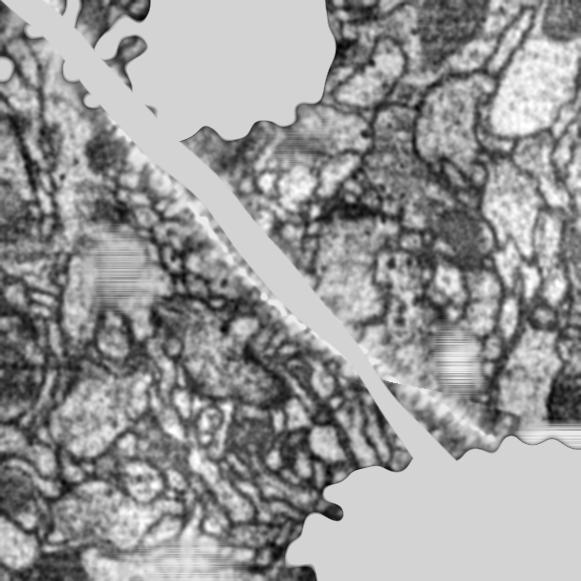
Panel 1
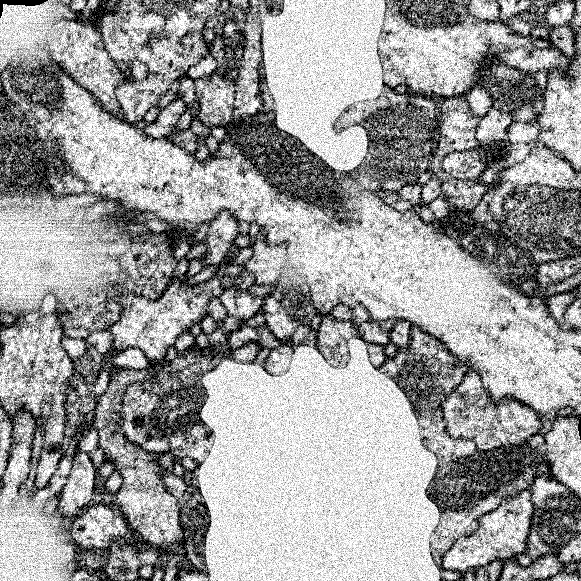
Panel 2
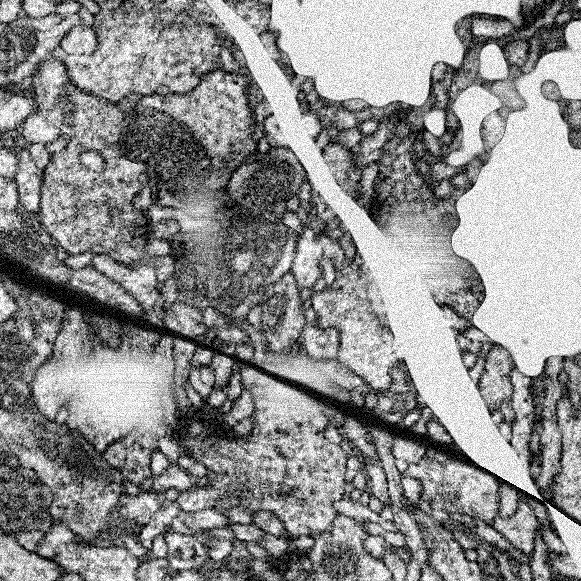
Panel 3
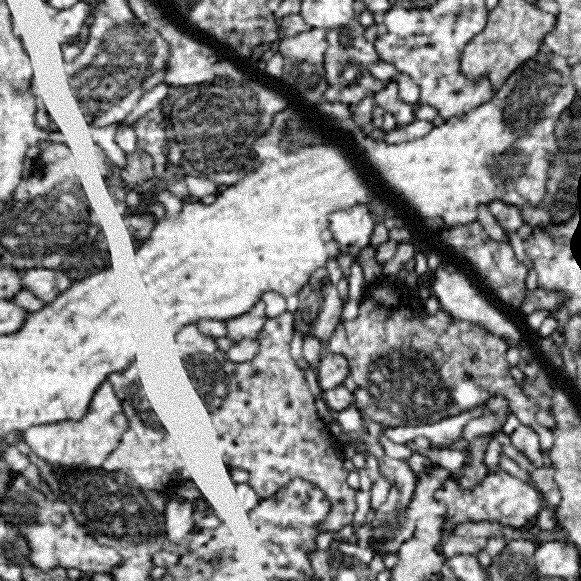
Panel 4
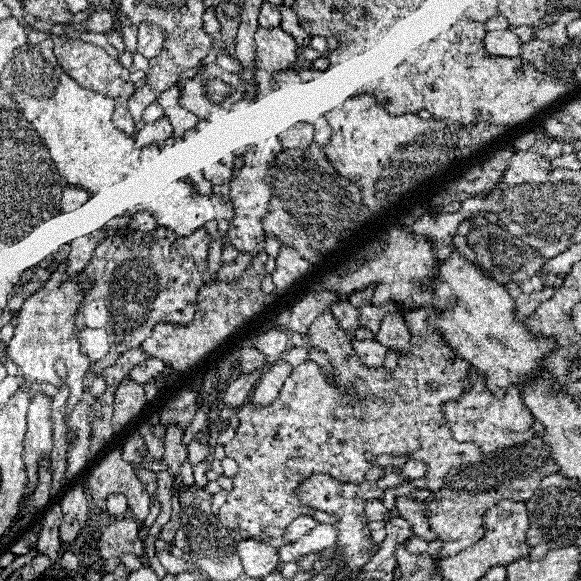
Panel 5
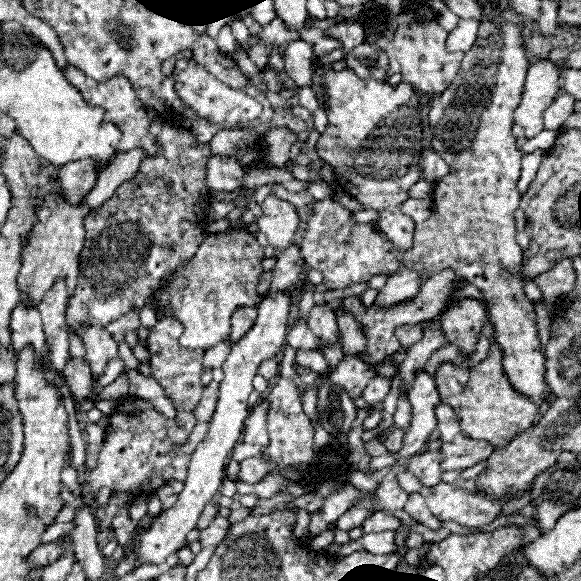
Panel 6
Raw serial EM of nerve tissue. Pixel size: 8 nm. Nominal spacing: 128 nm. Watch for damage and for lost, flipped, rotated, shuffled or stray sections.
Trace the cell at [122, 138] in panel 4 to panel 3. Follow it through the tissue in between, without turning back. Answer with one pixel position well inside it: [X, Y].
[47, 129]

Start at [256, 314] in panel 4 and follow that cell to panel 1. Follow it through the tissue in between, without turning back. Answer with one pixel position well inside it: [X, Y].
[155, 281]

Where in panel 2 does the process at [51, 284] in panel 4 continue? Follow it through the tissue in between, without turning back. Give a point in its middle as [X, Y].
[551, 273]

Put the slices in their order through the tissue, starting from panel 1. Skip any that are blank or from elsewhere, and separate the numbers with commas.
1, 6, 3, 5, 2, 4

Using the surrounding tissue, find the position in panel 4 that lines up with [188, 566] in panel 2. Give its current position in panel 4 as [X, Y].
[407, 566]

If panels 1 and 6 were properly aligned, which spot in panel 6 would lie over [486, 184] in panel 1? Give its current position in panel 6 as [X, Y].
[87, 202]

